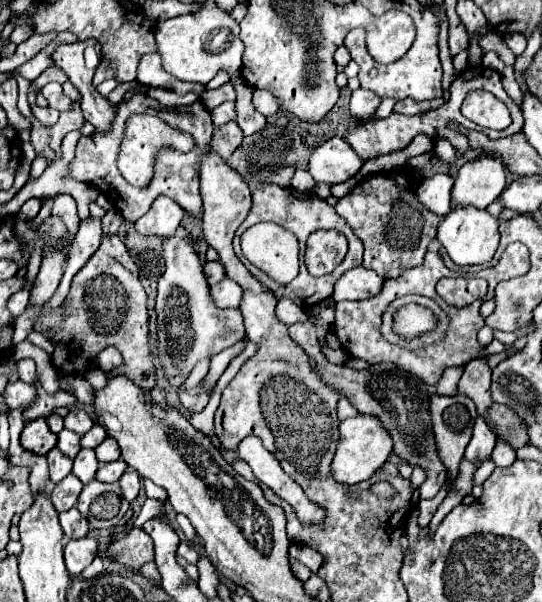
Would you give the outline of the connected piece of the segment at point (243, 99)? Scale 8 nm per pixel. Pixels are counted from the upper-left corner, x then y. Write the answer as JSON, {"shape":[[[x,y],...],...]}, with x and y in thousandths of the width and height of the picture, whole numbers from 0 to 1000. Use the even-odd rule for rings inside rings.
{"shape":[[[450,131],[435,135],[432,138],[435,145],[435,154],[439,154],[439,164],[435,164],[435,204],[443,208],[443,214],[450,218],[450,224],[465,224],[472,218],[480,218],[487,208],[491,208],[491,194],[480,191],[469,174],[465,174],[465,145],[458,145],[450,138]]]}

